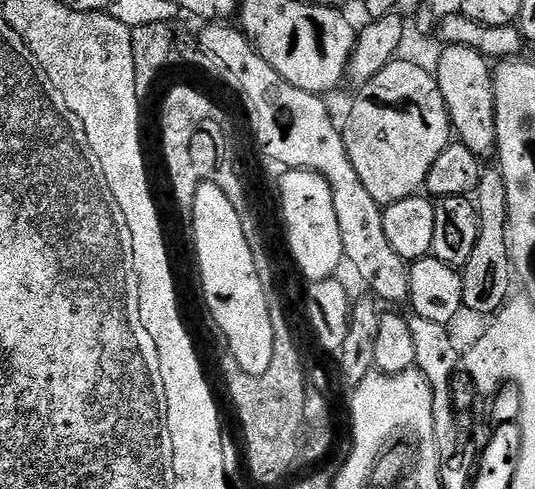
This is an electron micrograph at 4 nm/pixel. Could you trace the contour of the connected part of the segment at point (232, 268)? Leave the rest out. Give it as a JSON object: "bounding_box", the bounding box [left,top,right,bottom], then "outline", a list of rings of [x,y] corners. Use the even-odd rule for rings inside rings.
{"bounding_box":[190,179,274,375],"outline":[[[211,179],[198,187],[194,196],[194,207],[190,222],[192,237],[196,240],[196,261],[200,264],[200,285],[204,288],[204,301],[208,304],[208,313],[214,324],[220,328],[232,357],[236,360],[235,368],[246,375],[266,375],[270,362],[274,360],[274,313],[268,310],[270,295],[264,289],[262,279],[258,279],[258,267],[254,267],[252,248],[242,229],[234,206],[222,191],[222,187]]]}

